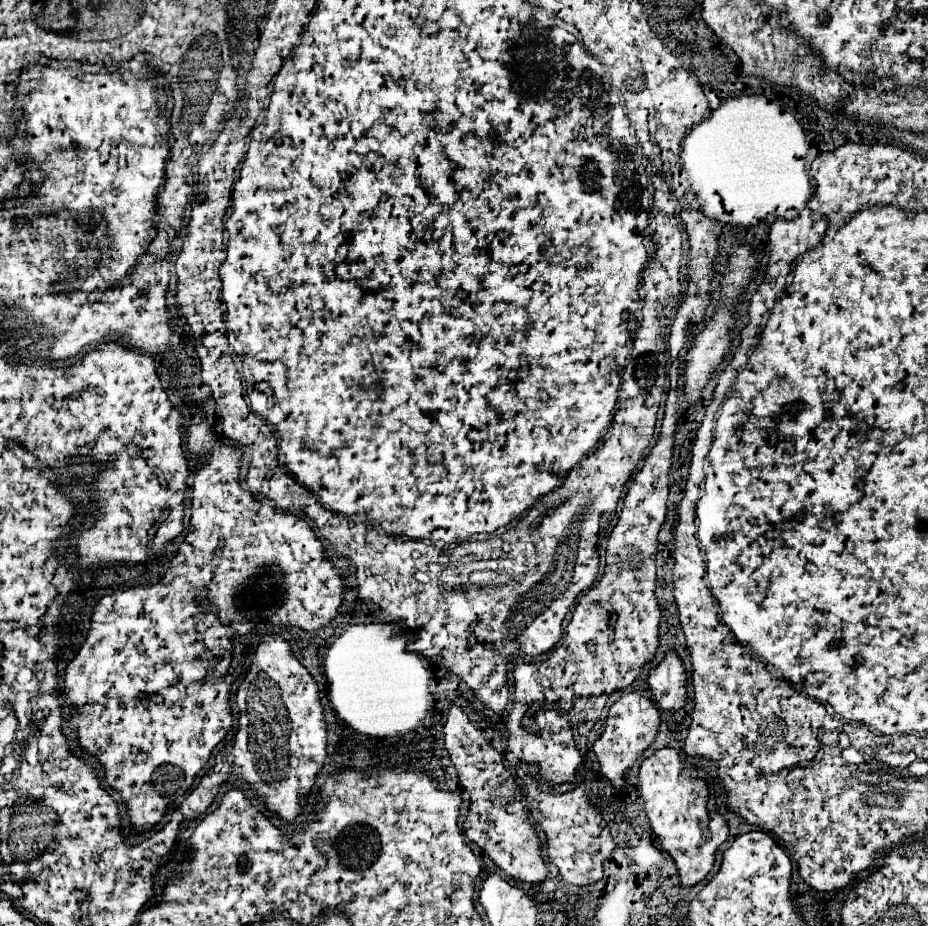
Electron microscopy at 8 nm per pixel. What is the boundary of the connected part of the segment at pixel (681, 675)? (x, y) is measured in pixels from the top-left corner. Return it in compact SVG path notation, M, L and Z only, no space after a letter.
M670 649L664 653L662 661L650 671L648 683L652 689L652 699L658 709L678 711L686 701L686 671L678 651Z

